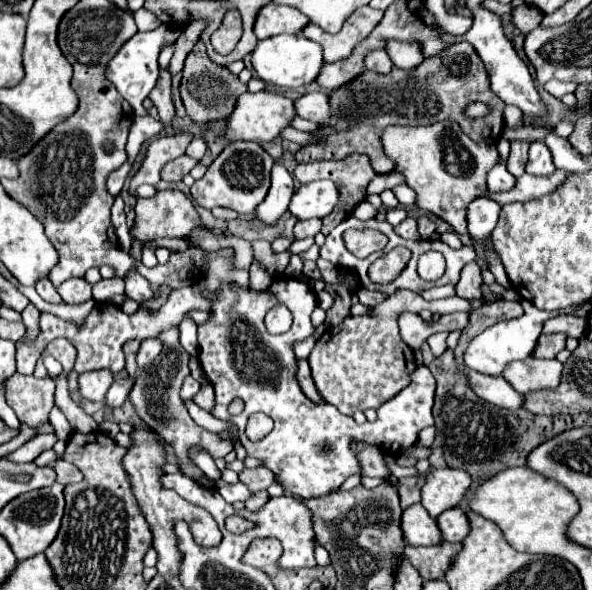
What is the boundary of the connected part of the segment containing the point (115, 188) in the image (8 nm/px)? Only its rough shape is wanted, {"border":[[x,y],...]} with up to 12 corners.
{"border":[[123,163],[107,177],[111,195],[119,195],[131,171],[129,163]]}

